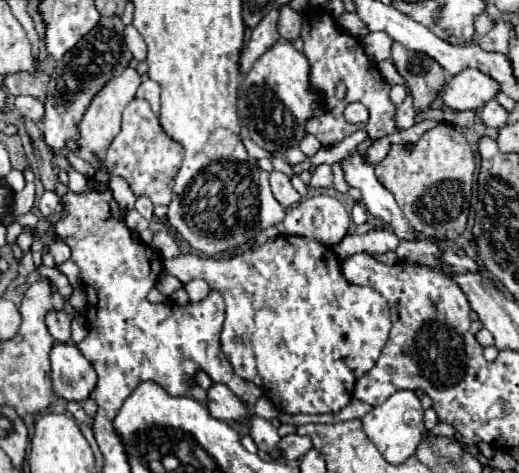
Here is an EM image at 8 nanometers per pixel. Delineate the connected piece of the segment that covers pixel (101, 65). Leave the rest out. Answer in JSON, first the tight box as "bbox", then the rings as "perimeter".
{"bbox":[43,17,131,151],"perimeter":[[[101,17],[95,29],[91,29],[71,51],[55,67],[45,101],[45,117],[43,117],[43,135],[45,143],[59,151],[65,147],[69,137],[77,135],[77,125],[91,103],[93,95],[117,73],[123,73],[131,61],[131,53],[125,49],[123,43],[123,21],[121,17]]]}

